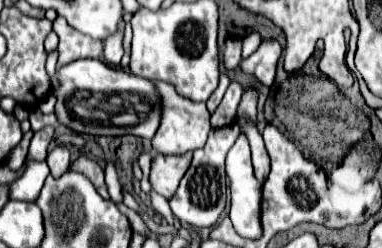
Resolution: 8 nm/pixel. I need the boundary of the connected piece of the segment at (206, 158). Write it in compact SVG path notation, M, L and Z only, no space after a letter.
M236 122L230 124L230 126L224 126L224 128L216 128L216 130L210 132L206 146L194 152L192 164L190 164L188 172L184 174L184 178L182 178L178 190L176 190L176 196L172 196L172 200L168 200L168 204L172 208L172 214L180 222L192 224L192 226L198 226L198 228L214 226L218 222L218 218L224 210L224 204L226 204L224 160L226 160L228 150L236 142L238 134L240 134L240 128L236 128Z

